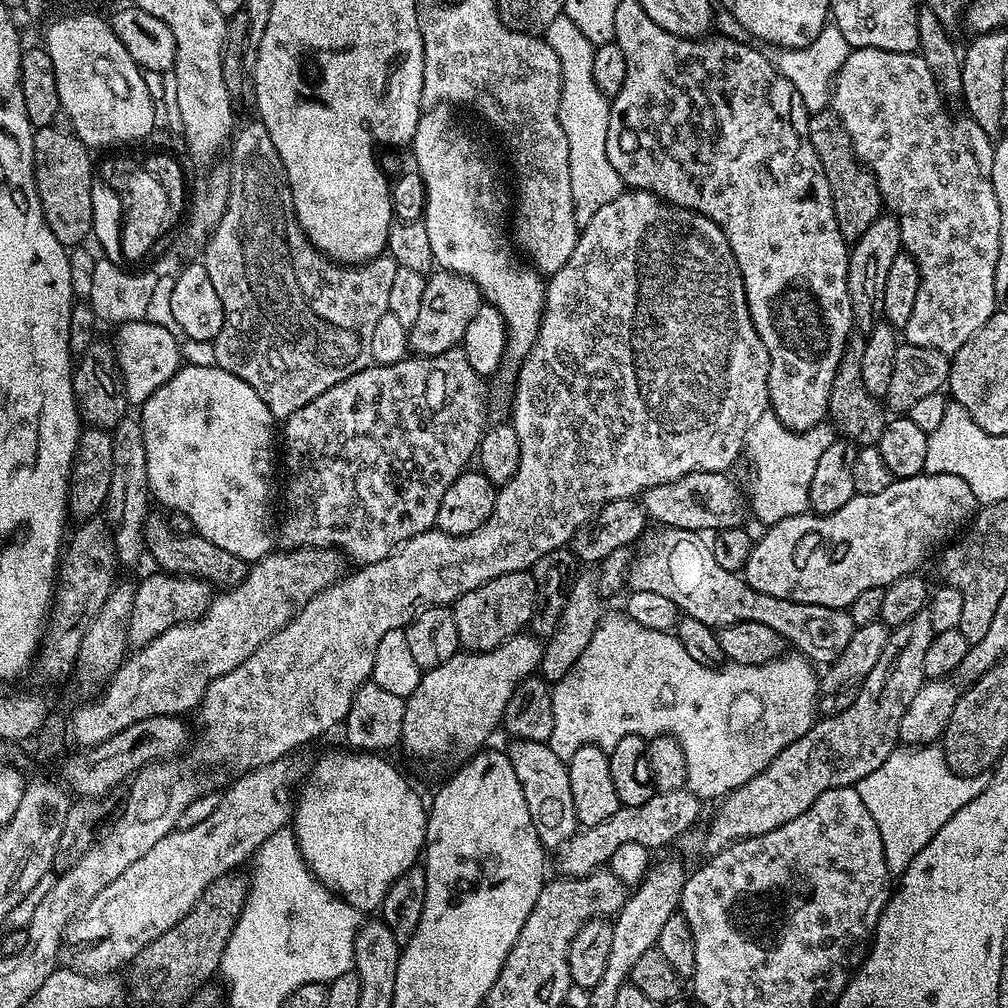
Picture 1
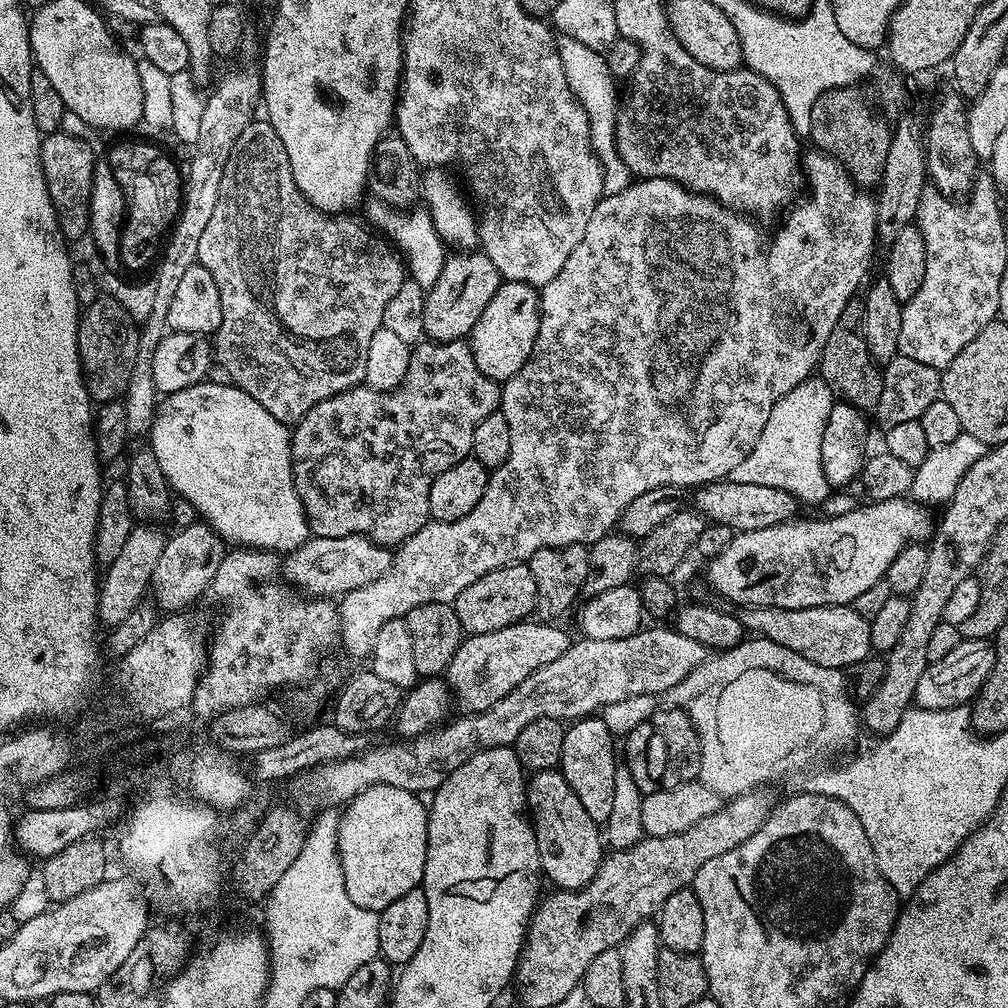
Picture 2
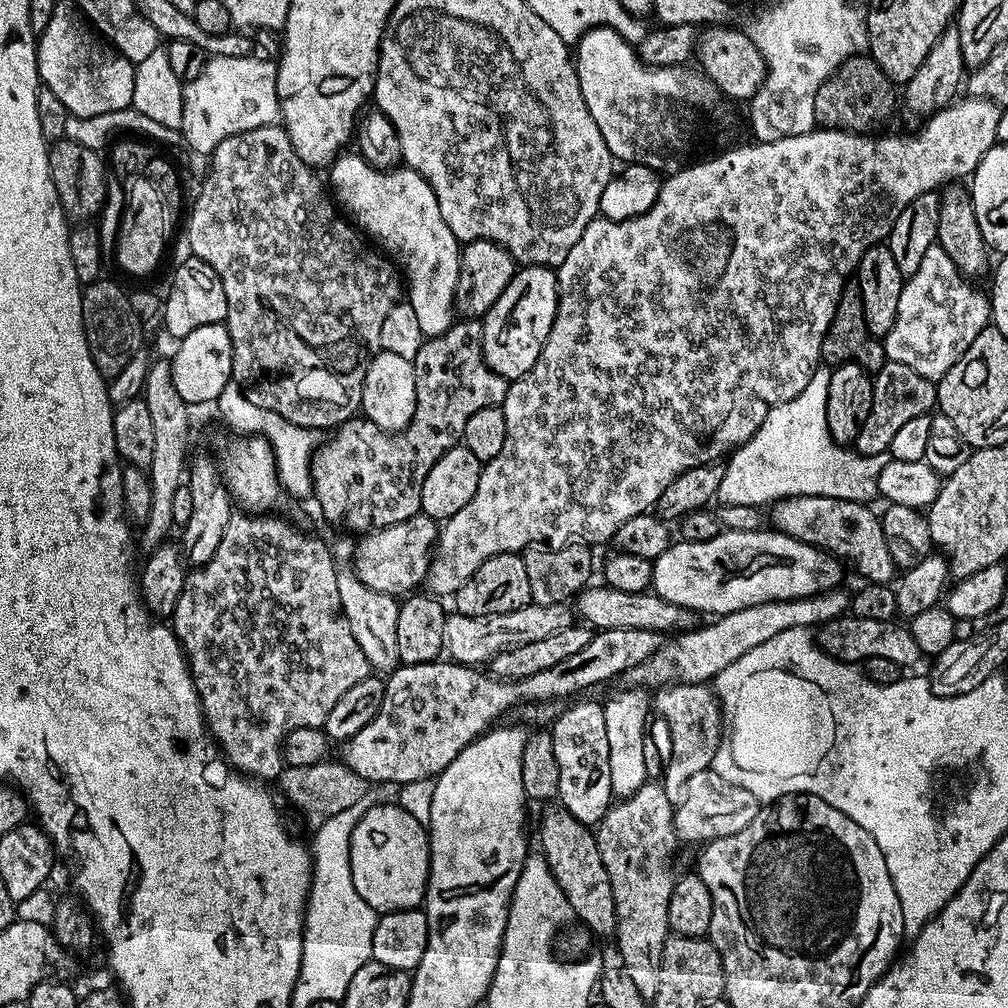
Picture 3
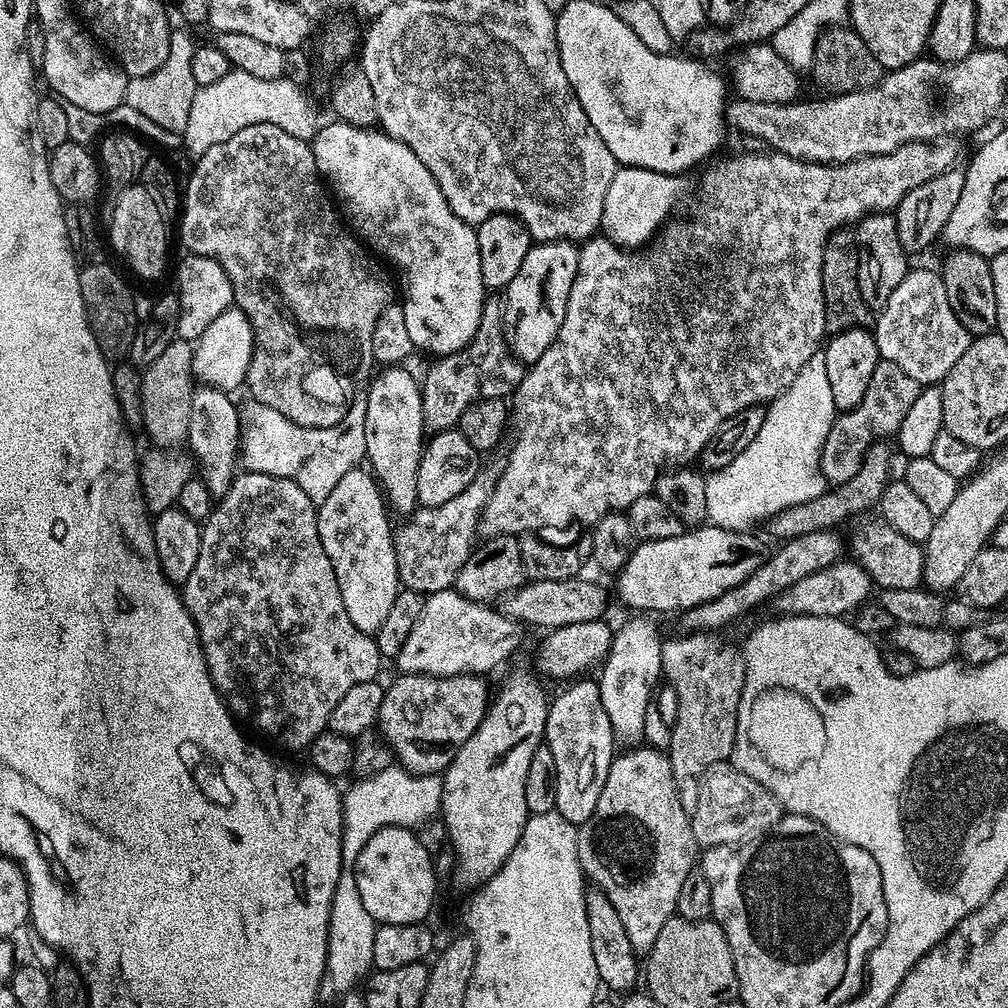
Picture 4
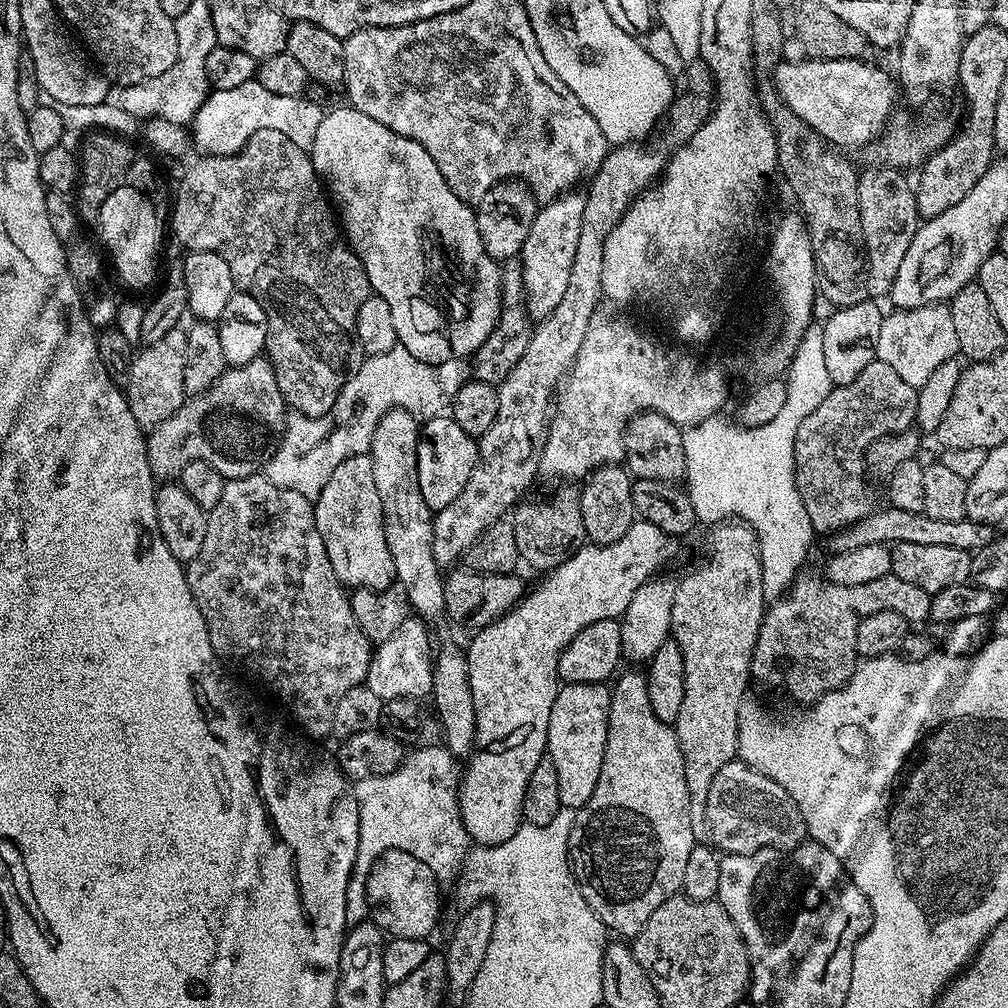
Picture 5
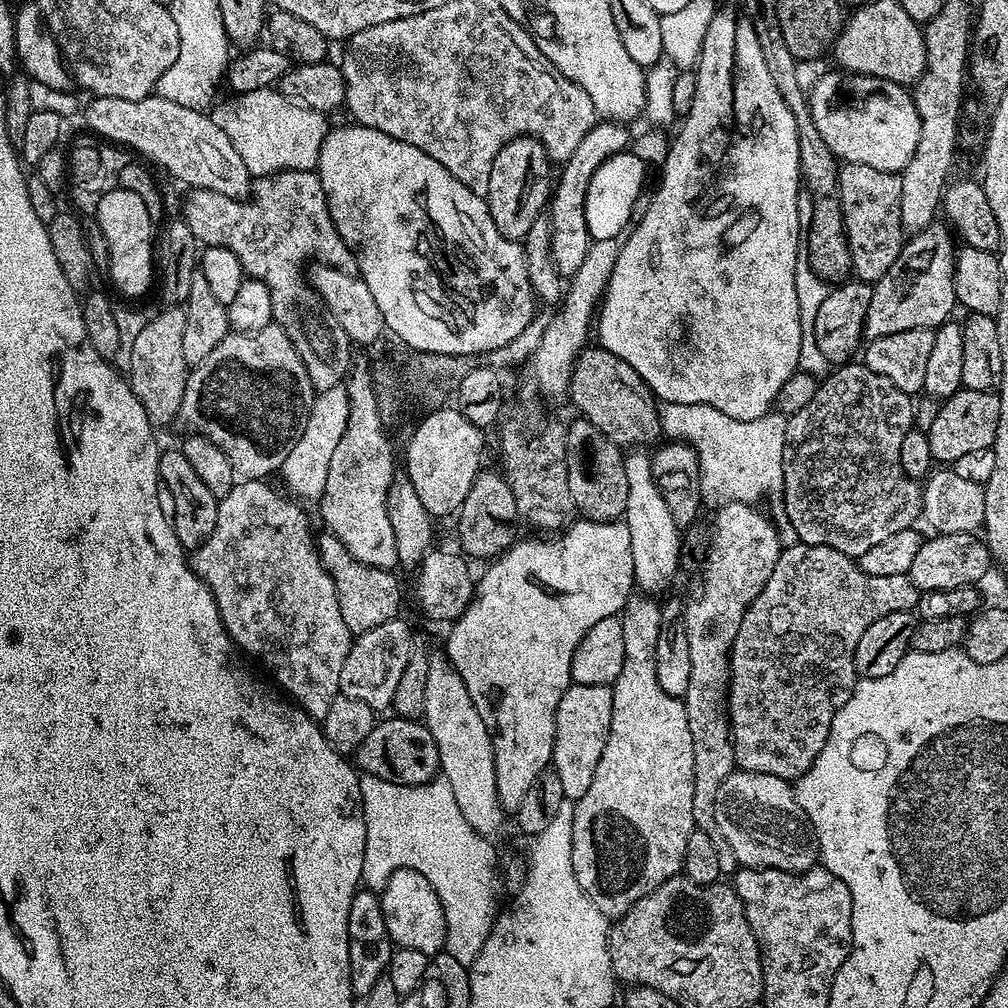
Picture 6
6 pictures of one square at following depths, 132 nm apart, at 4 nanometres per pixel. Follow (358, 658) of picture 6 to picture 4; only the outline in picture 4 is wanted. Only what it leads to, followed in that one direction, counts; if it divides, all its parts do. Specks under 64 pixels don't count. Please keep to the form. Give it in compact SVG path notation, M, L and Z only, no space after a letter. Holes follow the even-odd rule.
M455 587L446 590L438 590L437 592L427 593L424 605L422 606L422 614L418 614L418 622L414 622L414 630L410 630L410 638L406 638L405 645L402 650L394 658L396 664L396 672L407 674L409 676L467 676L469 674L489 674L495 670L499 664L504 664L516 651L520 648L520 643L524 640L525 625L518 620L512 620L505 612L497 610L495 607L479 604L470 598L466 598L462 593L456 591Z

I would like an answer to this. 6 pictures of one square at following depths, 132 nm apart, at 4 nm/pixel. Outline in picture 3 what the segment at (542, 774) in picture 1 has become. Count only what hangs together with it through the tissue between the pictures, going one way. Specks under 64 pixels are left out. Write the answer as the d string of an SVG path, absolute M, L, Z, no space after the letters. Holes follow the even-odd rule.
M548 812L540 820L540 848L544 861L550 866L550 874L554 874L558 886L562 886L562 894L566 894L573 917L577 921L580 919L585 924L581 925L593 937L615 937L614 890L610 890L610 874L606 874L606 866L602 866L602 854L598 854L595 831L589 825L578 822L578 818L569 812Z

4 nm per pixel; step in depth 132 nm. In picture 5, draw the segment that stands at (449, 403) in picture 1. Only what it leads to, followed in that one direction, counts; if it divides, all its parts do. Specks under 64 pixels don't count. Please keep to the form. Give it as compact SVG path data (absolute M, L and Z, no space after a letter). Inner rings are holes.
M517 258L505 260L500 264L500 313L498 322L490 338L482 342L482 346L474 354L471 371L475 379L499 386L510 374L518 362L522 362L522 354L526 354L526 346L534 331L534 321L524 301L523 262Z

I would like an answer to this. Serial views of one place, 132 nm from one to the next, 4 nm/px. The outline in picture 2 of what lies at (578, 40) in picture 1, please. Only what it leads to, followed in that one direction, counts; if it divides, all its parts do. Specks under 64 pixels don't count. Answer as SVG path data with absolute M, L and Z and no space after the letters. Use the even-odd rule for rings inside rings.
M561 35L556 40L556 49L558 50L558 58L562 58L566 82L588 119L590 146L604 171L603 195L622 194L622 190L626 190L629 184L633 183L634 177L626 166L626 162L622 162L616 145L616 113L618 111L616 88L618 88L618 81L612 77L606 66L604 52L594 51L590 46L586 46L586 42L578 42L574 38Z

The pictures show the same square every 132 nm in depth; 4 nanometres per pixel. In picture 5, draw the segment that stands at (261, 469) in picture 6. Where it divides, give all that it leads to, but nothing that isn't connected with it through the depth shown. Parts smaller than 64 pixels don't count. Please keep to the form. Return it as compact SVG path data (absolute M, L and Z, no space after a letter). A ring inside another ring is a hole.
M267 358L229 366L210 390L197 396L188 396L182 407L166 418L166 422L147 433L150 470L157 481L172 482L182 470L186 470L186 466L190 466L190 462L201 460L210 462L210 466L214 466L214 470L218 470L225 481L255 476L279 447L289 417L290 409L282 398L282 390L278 390L278 378L274 378L272 364Z

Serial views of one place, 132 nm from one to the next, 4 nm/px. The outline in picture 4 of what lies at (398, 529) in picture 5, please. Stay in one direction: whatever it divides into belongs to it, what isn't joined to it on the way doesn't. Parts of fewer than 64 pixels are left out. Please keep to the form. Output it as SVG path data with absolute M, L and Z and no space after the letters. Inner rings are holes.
M388 366L381 372L384 373L367 385L368 392L366 388L366 460L372 463L370 471L380 485L387 507L393 513L411 514L420 503L416 483L426 443L422 388L404 366Z

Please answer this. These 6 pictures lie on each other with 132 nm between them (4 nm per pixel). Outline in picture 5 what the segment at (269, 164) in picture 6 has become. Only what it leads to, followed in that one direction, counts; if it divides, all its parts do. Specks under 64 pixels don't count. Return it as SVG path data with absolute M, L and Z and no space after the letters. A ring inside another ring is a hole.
M256 80L234 86L234 90L212 90L190 123L190 136L195 147L197 144L201 153L210 156L233 156L258 130L278 130L278 134L286 134L294 146L308 150L314 134L318 134L318 122L322 122L325 114L323 107L308 99L274 94Z

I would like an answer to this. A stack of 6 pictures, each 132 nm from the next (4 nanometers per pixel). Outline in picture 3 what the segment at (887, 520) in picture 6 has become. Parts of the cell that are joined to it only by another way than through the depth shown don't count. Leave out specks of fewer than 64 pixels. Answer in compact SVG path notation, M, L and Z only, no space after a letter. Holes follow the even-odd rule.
M885 359L882 370L872 376L870 414L866 414L862 430L858 430L855 451L862 456L888 452L890 442L894 442L894 434L905 422L910 422L910 418L927 416L936 407L936 384L933 381L922 378L922 374L910 370L910 366L902 366L902 362Z

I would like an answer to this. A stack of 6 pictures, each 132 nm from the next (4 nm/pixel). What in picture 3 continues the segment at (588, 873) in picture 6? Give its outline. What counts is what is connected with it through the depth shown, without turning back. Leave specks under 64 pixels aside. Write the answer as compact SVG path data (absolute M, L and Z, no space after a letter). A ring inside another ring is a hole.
M649 782L643 784L630 798L613 803L608 812L595 825L598 854L602 854L602 866L610 874L610 890L614 890L616 907L616 935L614 943L620 951L619 967L630 974L638 994L646 998L655 997L658 990L658 970L662 966L662 946L669 936L668 915L670 914L670 890L674 879L672 872L672 855L676 852L678 841L674 830L674 801L666 798L663 783Z

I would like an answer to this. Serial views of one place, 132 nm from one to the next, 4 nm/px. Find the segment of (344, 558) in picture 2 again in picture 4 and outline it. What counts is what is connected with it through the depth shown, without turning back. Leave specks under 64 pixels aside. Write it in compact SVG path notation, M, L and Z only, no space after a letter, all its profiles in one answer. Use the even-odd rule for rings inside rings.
M485 463L478 470L474 482L462 490L462 494L457 494L455 498L450 498L450 502L442 502L442 506L430 506L429 508L417 507L416 511L407 517L404 525L397 527L394 532L396 542L396 561L398 562L398 574L401 585L409 592L427 594L446 590L455 585L458 578L458 570L466 562L466 558L472 552L478 540L478 529L480 527L480 515L498 482L502 468L499 463Z

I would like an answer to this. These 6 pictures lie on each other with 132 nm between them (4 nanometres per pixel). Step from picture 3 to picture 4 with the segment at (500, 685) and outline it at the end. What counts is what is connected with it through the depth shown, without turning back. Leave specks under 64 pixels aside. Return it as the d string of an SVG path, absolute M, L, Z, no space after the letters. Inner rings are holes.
M818 530L814 534L802 534L802 538L783 541L780 548L772 557L765 559L746 582L738 582L726 594L718 594L710 602L702 602L693 608L686 608L679 613L679 631L687 634L689 632L711 632L719 631L718 628L728 628L735 620L743 618L747 612L755 610L759 604L775 601L777 594L784 592L794 582L801 578L807 578L810 574L818 574L818 570L826 570L826 566L837 564L846 552L846 540L840 537L841 533L836 530ZM400 674L397 680L385 687L382 710L378 721L378 731L392 749L392 755L399 767L413 772L416 776L435 776L443 773L456 757L456 751L478 730L482 718L488 712L490 691L483 675L467 676L409 676Z

